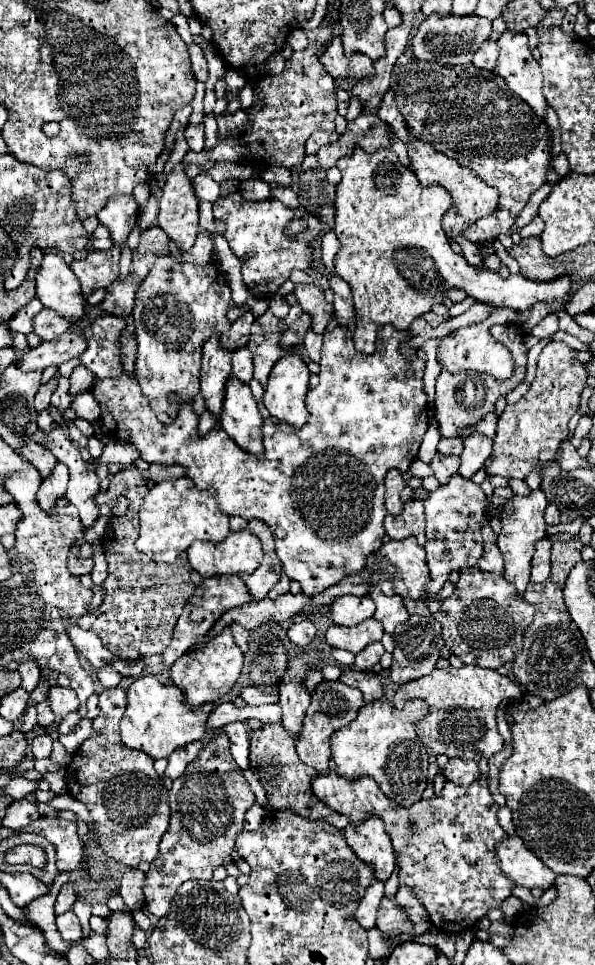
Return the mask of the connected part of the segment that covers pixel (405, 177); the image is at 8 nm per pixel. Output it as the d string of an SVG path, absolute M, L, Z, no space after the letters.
M354 147L352 155L342 157L338 161L338 169L342 173L342 181L336 185L336 223L334 233L340 241L340 251L334 257L336 273L350 285L354 295L356 309L356 329L352 335L354 347L358 353L374 353L374 341L378 325L390 323L398 331L410 329L410 323L424 315L432 305L444 299L446 289L460 287L470 297L480 303L490 303L494 307L512 307L518 313L528 311L534 303L552 303L556 299L564 299L572 289L570 275L560 275L550 281L532 281L522 275L510 275L502 279L492 271L478 271L468 265L460 253L454 253L446 233L442 231L442 215L450 209L452 199L444 187L430 185L422 187L412 169L398 165L398 155L390 147L380 147L374 153L362 151L362 147Z

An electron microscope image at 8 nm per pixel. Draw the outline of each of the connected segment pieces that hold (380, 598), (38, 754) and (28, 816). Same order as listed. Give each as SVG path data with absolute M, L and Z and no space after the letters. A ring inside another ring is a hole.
M374 587L370 591L370 597L376 603L376 613L374 619L380 621L384 625L384 631L394 635L394 629L398 623L404 623L408 619L408 611L402 603L402 597L384 595L382 591L378 591L378 587Z
M38 735L32 739L32 755L36 759L48 759L52 753L52 739L50 735Z
M18 799L14 801L8 809L6 809L6 819L4 823L8 827L26 827L28 823L32 823L34 819L38 819L38 811L32 803L28 803L26 799ZM26 823L26 825L24 825Z

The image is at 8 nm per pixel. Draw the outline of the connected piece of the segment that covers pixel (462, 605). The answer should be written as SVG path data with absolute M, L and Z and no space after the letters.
M476 567L464 569L454 587L454 593L444 599L434 613L436 621L442 623L442 639L450 653L458 655L464 663L486 669L498 669L504 663L510 663L522 651L522 633L534 619L534 605L526 603L526 599L514 591L514 585L504 573L490 575Z

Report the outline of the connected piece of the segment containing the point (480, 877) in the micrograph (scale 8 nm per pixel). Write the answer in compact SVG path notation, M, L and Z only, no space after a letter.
M330 771L328 775L316 775L312 779L312 791L322 803L348 815L354 823L370 815L378 815L384 821L386 833L392 837L394 849L400 855L400 883L418 895L430 921L440 931L460 933L474 927L480 917L500 907L500 903L512 895L514 883L506 879L494 857L494 847L506 833L498 823L496 813L500 807L494 803L484 775L466 787L446 783L440 797L416 801L408 809L394 805L382 795L370 777L350 781Z

